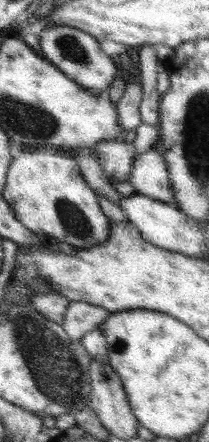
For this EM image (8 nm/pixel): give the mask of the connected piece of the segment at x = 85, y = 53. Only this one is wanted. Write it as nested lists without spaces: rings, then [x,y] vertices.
[[[57,25],[57,27],[43,29],[38,40],[46,59],[54,63],[65,73],[66,77],[69,77],[76,85],[89,93],[99,95],[99,93],[108,91],[117,73],[119,73],[113,58],[101,50],[96,38],[90,33],[69,27],[69,25]]]

